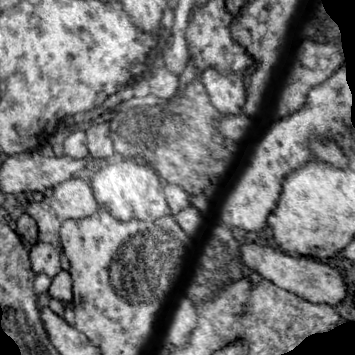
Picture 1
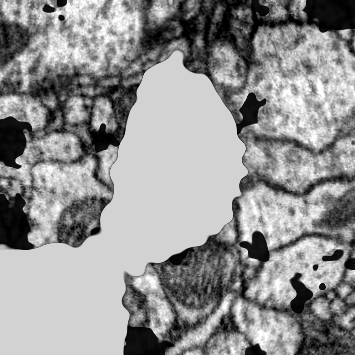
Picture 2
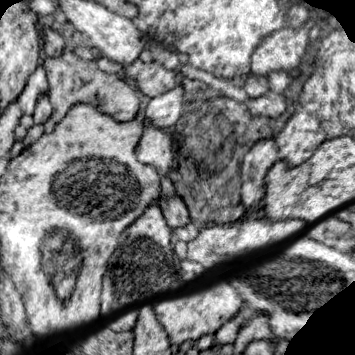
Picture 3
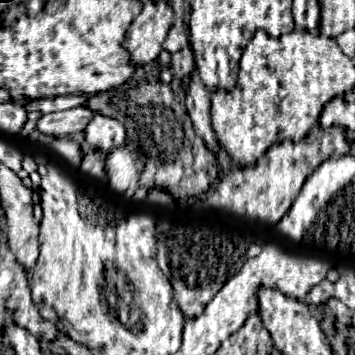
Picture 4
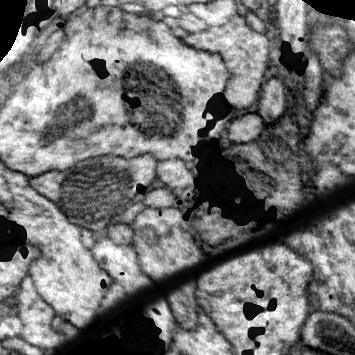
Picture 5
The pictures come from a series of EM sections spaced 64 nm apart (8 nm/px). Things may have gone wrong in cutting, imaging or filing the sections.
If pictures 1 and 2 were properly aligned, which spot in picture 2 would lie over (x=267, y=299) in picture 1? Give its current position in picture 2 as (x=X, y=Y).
(x=220, y=338)

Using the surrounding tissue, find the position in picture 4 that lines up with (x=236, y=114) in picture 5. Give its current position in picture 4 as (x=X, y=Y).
(x=90, y=151)

